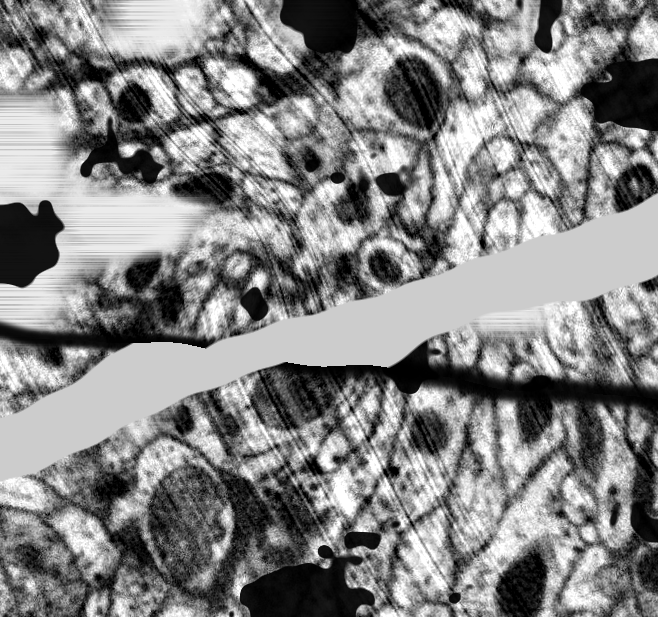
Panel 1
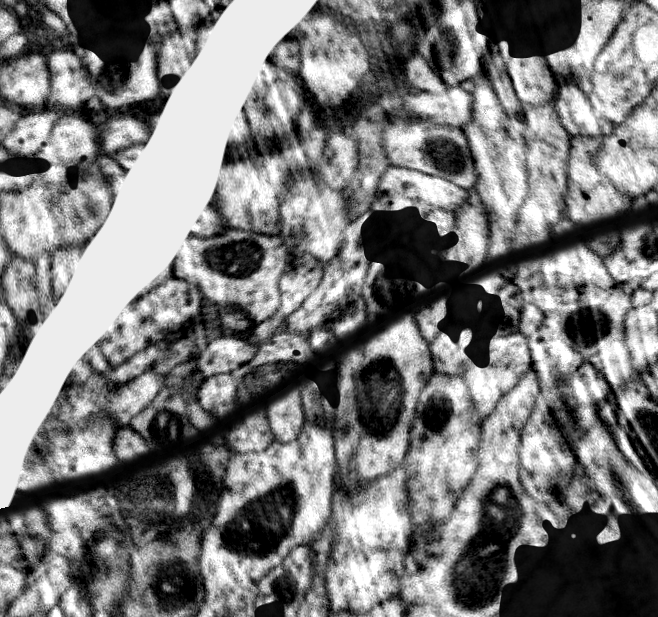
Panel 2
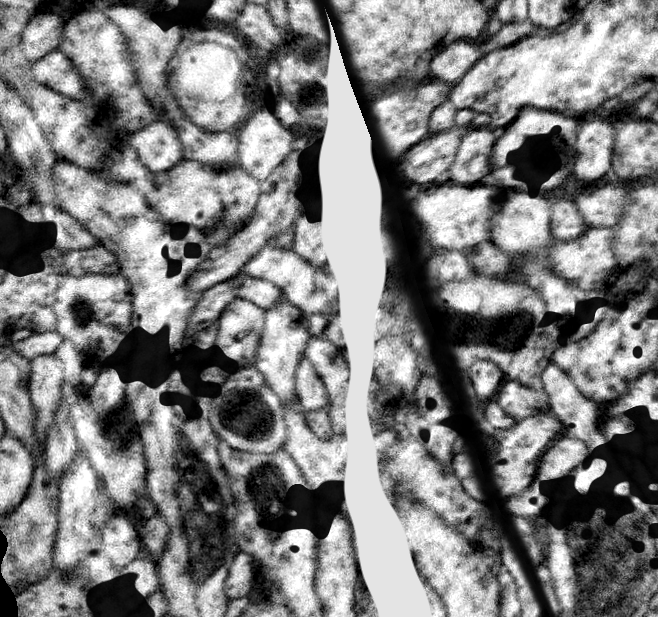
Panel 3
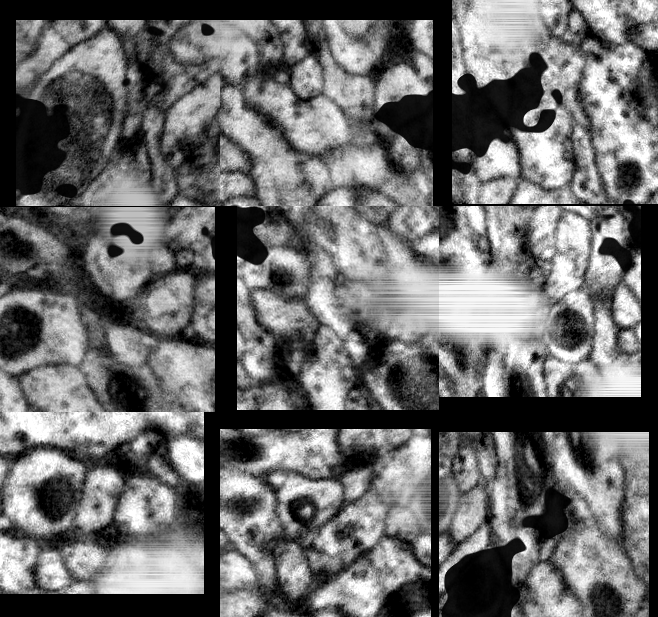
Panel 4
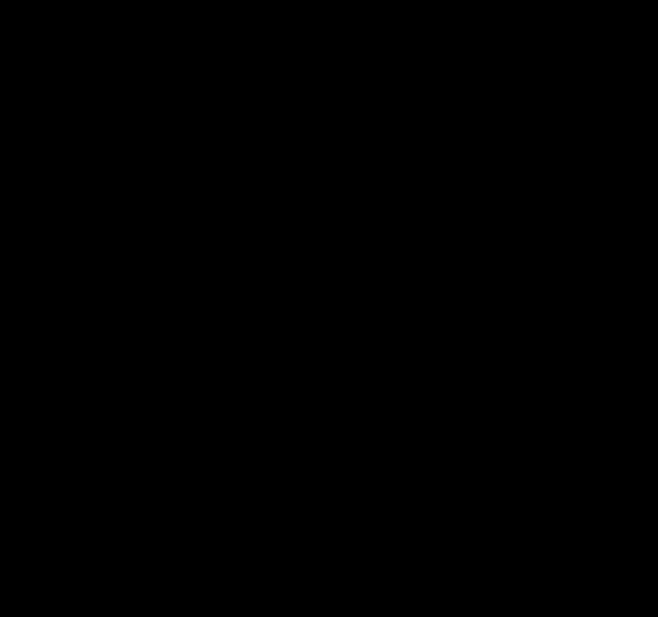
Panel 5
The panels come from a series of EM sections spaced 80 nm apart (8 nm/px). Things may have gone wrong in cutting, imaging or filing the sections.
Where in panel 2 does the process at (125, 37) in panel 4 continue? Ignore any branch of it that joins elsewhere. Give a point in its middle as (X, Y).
(128, 447)

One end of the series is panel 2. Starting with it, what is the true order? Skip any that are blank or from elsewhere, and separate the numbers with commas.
2, 1, 4, 3

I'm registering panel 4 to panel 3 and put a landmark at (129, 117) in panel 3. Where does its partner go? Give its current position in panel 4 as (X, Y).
(288, 50)

